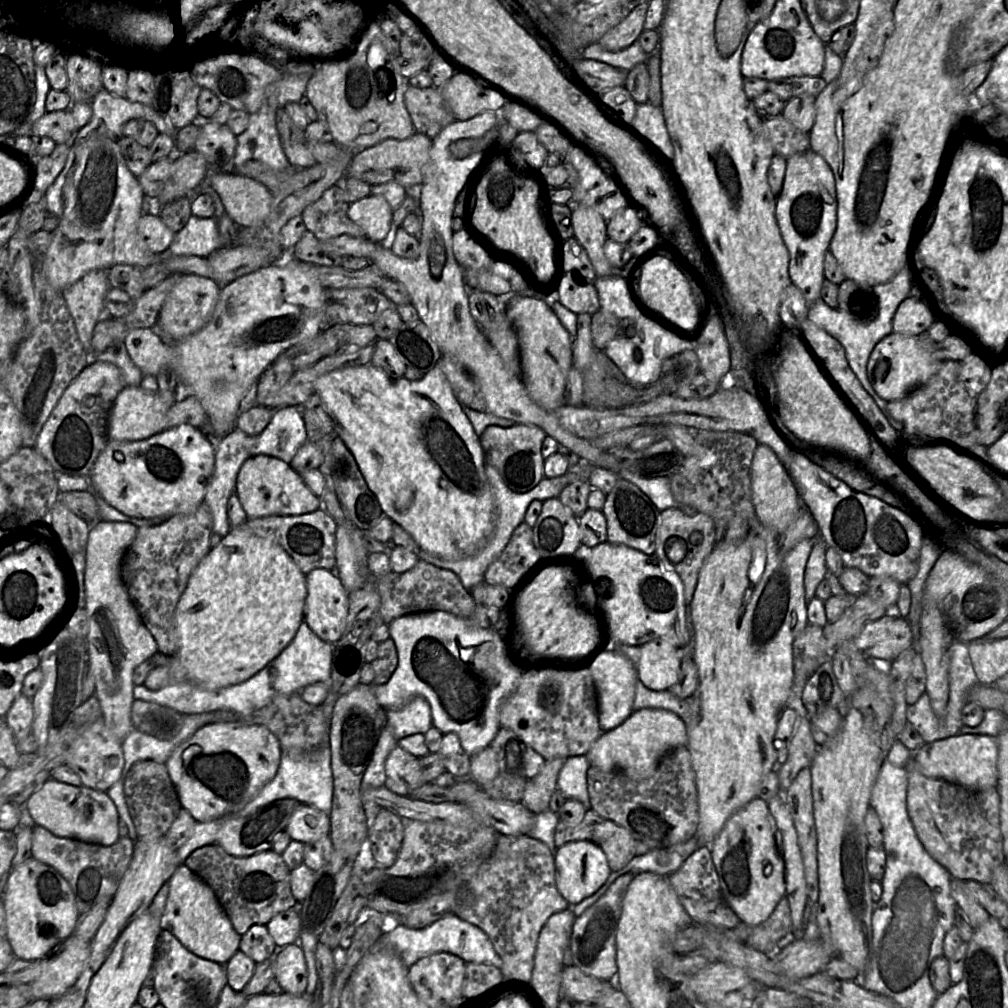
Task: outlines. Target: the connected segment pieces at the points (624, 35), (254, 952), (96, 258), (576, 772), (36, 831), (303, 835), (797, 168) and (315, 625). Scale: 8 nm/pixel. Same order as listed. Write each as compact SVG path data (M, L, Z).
M649 1L635 7L618 25L610 29L598 43L606 50L616 52L629 47L645 30L644 22Z
M252 925L241 937L239 950L256 964L272 957L277 946L270 935L267 925Z
M104 88L94 97L90 105L91 119L75 133L65 165L43 197L47 212L55 214L58 218L58 226L51 232L52 241L44 254L45 272L50 284L62 291L90 271L108 270L116 264L142 268L164 265L171 273L195 274L212 279L212 269L207 259L195 255L161 258L160 253L154 253L147 247L137 231L138 220L144 214L142 208L144 193L137 178L128 170L119 149L118 141L122 137L122 126L131 119L140 118L153 123L159 133L173 135L177 129L143 104L116 96Z
M586 755L568 757L557 779L557 789L567 799L580 801L587 811L590 809L590 799L587 789L587 771L589 767L590 763Z
M35 825L32 829L32 858L54 868L68 882L80 915L90 911L98 902L112 901L132 859L133 840L120 837L114 844L103 846L57 837L42 826Z
M301 804L293 812L286 831L291 840L303 844L315 842L329 835L330 817L313 806Z
M811 149L787 158L782 191L776 198L775 217L789 253L789 277L811 304L821 298L824 257L837 224L835 177L827 162Z
M315 569L306 575L307 597L304 605L304 621L323 641L336 644L344 635L349 608L349 593L334 571Z

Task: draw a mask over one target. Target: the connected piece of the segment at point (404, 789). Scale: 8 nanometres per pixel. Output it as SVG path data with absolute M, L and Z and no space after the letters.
M398 745L389 753L385 763L384 786L391 792L409 797L426 782L422 775L419 758Z

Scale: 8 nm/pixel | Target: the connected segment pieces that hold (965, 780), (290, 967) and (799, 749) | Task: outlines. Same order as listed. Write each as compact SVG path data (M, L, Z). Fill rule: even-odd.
M956 734L949 738L924 743L912 756L913 765L923 775L955 782L976 791L997 787L997 760L997 738L981 734Z
M296 943L279 949L275 956L274 978L283 992L292 995L305 994L307 987L307 965L304 952Z
M798 715L796 730L793 734L787 760L777 771L780 792L785 792L798 773L805 767L810 767L819 746L813 739L808 715Z

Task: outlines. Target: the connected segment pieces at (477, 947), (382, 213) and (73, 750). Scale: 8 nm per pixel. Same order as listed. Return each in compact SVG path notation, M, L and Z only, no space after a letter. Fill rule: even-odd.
M446 914L441 919L420 929L411 929L399 923L394 930L382 933L369 949L371 952L380 950L394 951L407 967L411 967L421 958L442 952L456 955L466 963L488 964L499 969L503 966L503 961L495 951L488 935L479 927L454 914Z
M370 194L350 204L349 218L365 233L367 239L382 243L387 236L391 224L392 213L389 203L382 195Z
M102 717L72 742L65 764L80 777L83 786L107 792L120 778L124 767L122 741L108 730Z

